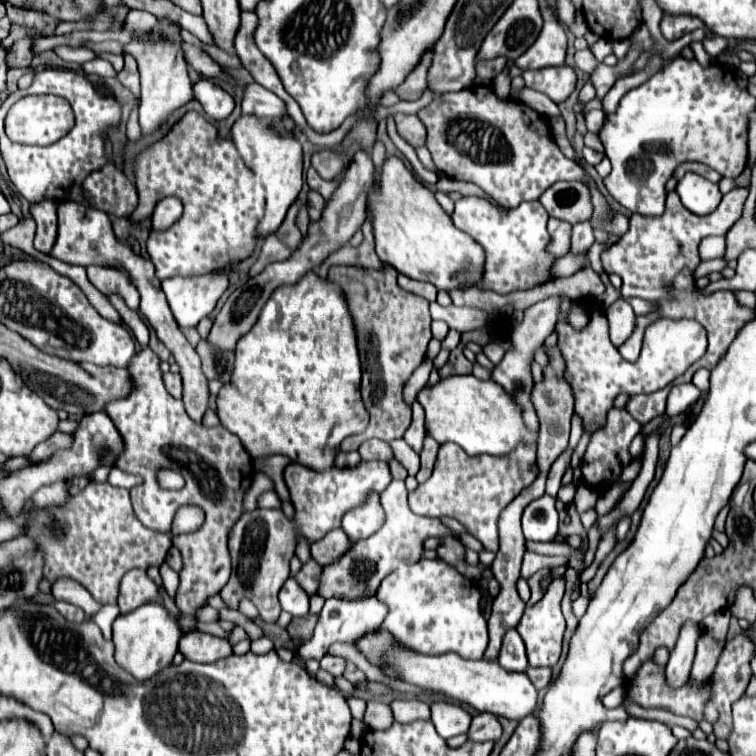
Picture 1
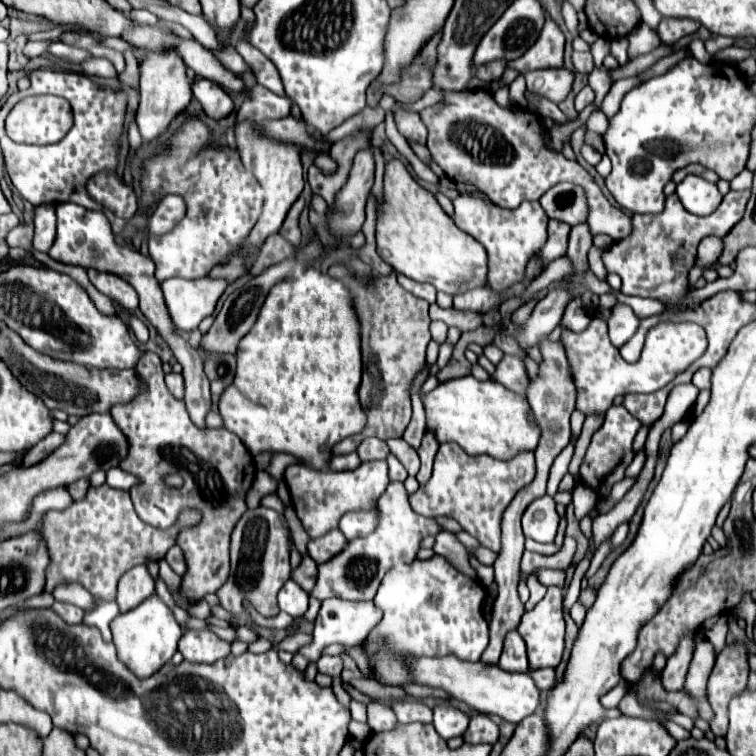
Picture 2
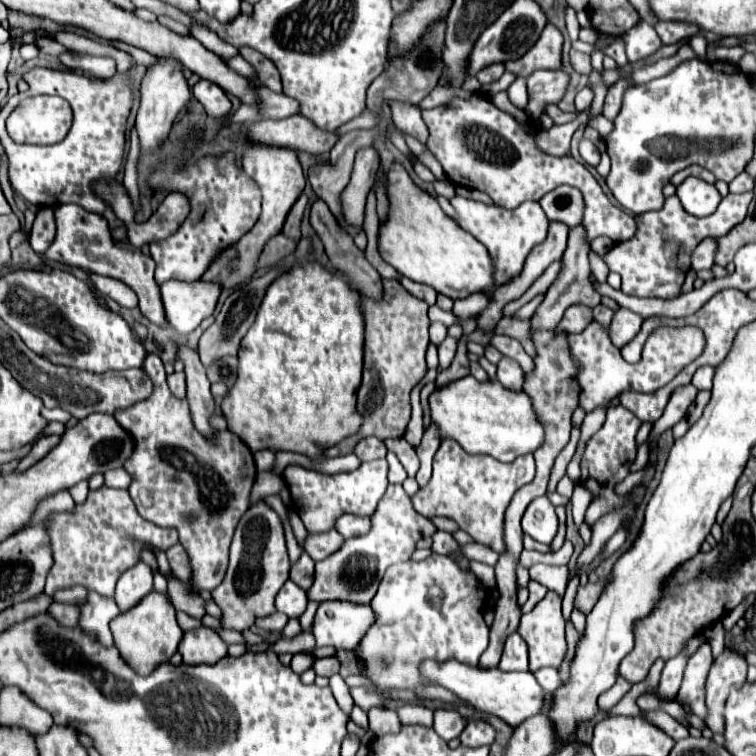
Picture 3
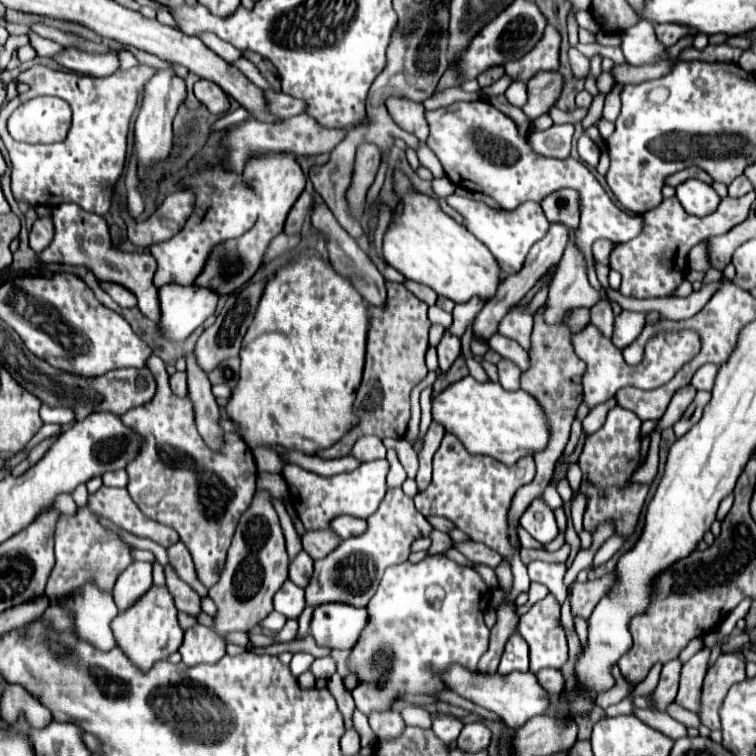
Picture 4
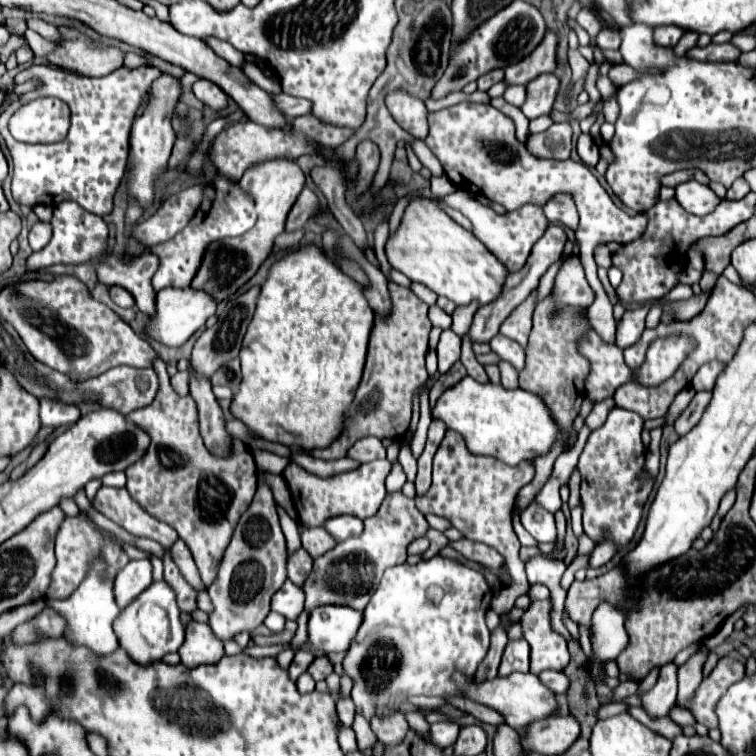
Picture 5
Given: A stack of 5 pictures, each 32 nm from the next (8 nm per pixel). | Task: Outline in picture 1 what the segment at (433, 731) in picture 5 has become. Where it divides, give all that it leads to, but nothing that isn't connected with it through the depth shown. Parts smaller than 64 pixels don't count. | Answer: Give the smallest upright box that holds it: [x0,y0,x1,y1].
[430,702,472,740]

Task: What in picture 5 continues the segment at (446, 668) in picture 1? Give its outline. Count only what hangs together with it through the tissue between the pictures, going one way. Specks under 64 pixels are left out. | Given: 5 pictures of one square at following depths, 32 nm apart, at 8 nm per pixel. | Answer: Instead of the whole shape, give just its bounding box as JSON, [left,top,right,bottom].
[456,674,558,728]

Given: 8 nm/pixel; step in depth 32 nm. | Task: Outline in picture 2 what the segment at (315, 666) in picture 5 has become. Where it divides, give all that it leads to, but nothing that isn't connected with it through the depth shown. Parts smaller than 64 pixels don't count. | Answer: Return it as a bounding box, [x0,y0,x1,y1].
[318,656,342,676]

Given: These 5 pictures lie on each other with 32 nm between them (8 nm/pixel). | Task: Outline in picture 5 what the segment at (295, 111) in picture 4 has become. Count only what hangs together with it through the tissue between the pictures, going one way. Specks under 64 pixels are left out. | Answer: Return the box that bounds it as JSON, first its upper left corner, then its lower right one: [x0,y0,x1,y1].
[272,94,312,118]

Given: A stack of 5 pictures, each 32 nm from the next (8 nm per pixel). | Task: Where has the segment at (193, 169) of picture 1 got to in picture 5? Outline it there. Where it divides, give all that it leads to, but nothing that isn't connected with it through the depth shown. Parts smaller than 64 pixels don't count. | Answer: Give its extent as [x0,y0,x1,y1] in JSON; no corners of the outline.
[152,180,256,292]

